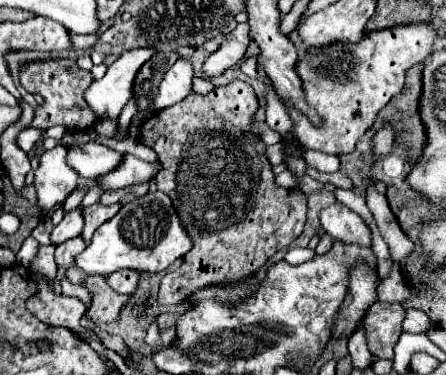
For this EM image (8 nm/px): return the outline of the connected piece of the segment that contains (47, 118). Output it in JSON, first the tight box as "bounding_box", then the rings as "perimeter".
{"bounding_box":[19,58,95,132],"perimeter":[[[53,58],[53,60],[37,60],[37,62],[27,62],[19,66],[19,78],[21,86],[29,92],[39,92],[43,96],[43,104],[37,106],[35,116],[31,120],[31,128],[51,128],[51,126],[65,126],[65,130],[71,132],[81,132],[89,130],[95,124],[95,112],[87,106],[83,94],[87,86],[91,86],[93,76],[91,72],[85,72],[77,66],[73,58]]]}

